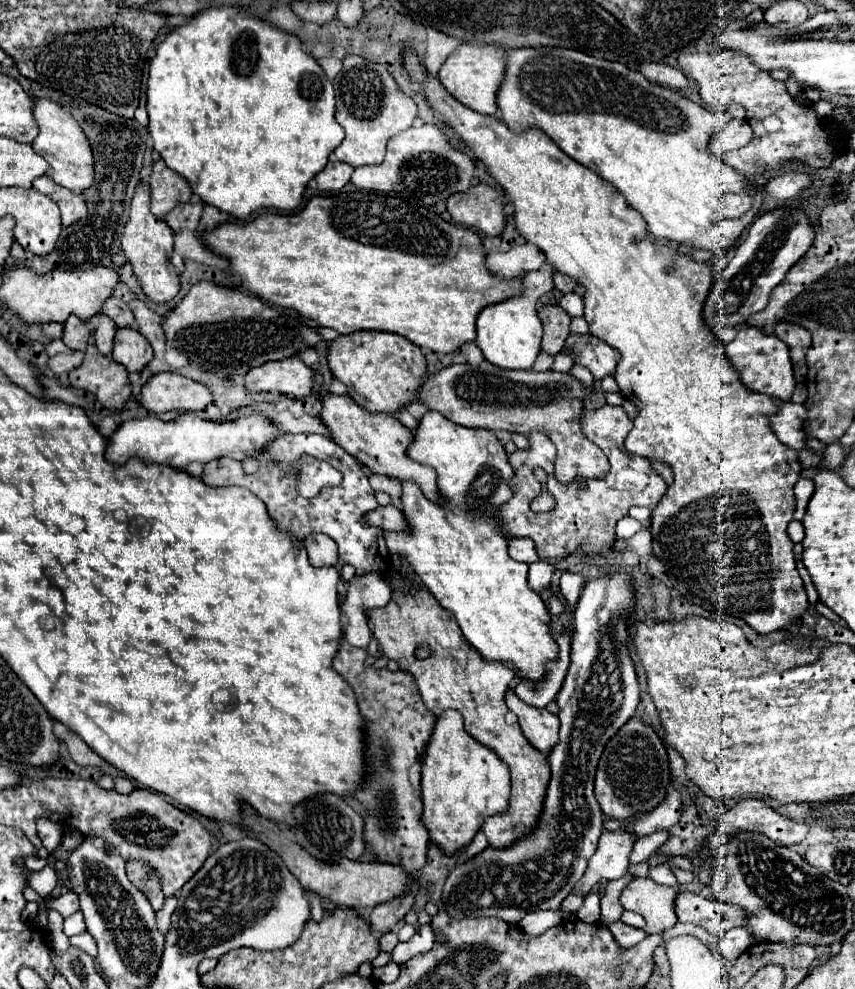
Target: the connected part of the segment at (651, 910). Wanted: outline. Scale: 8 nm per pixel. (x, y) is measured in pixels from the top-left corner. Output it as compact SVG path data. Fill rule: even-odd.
M633 879L621 893L621 905L633 913L645 917L645 933L663 933L667 925L677 923L675 915L677 891L667 885L659 885L653 879Z

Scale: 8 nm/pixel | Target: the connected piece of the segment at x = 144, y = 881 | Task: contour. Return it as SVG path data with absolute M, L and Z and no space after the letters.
M139 861L127 863L127 877L147 895L147 899L153 905L153 909L163 907L163 901L165 901L163 891L159 889L159 883L151 877L151 871L145 865L139 865Z

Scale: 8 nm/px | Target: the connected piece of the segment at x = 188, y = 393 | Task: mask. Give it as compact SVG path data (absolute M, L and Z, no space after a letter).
M163 371L163 373L153 375L141 389L141 405L151 413L165 413L165 411L173 411L173 409L203 411L209 403L213 403L213 397L205 385L201 385L193 379L187 379L179 373L171 373L171 371Z

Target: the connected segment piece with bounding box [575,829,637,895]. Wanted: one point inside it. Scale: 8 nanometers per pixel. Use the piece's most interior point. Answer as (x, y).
(611, 859)

